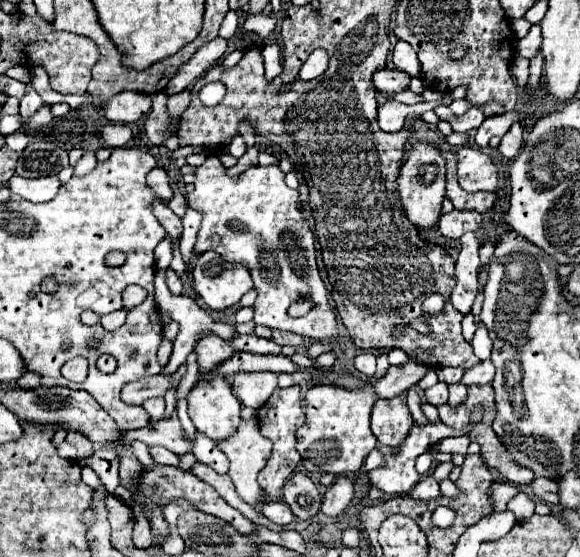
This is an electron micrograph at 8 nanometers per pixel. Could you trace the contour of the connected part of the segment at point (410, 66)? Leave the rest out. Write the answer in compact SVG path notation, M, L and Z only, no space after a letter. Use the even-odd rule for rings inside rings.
M401 40L395 44L395 50L393 50L393 64L395 64L397 70L407 72L409 76L417 76L419 70L421 70L417 52L415 52L407 42L401 42Z

